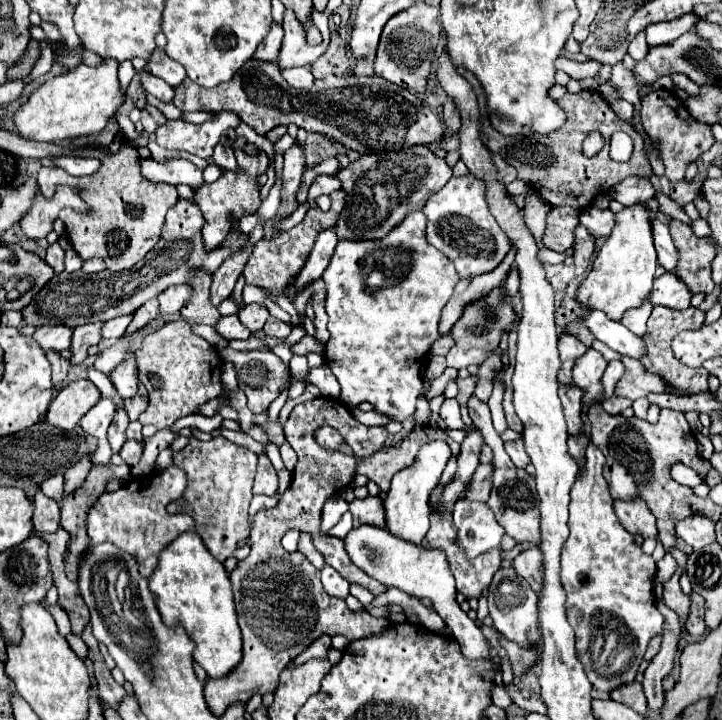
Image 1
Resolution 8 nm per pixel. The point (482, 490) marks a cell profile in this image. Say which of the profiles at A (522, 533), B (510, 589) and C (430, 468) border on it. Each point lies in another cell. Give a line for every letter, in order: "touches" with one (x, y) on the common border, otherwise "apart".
A: touches (492, 480)
B: apart
C: apart

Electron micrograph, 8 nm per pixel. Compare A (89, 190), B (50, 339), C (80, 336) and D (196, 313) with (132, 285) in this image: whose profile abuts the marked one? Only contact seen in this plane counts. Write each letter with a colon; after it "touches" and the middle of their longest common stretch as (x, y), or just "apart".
A: touches (152, 247)
B: touches (56, 324)
C: touches (89, 322)
D: touches (197, 268)

